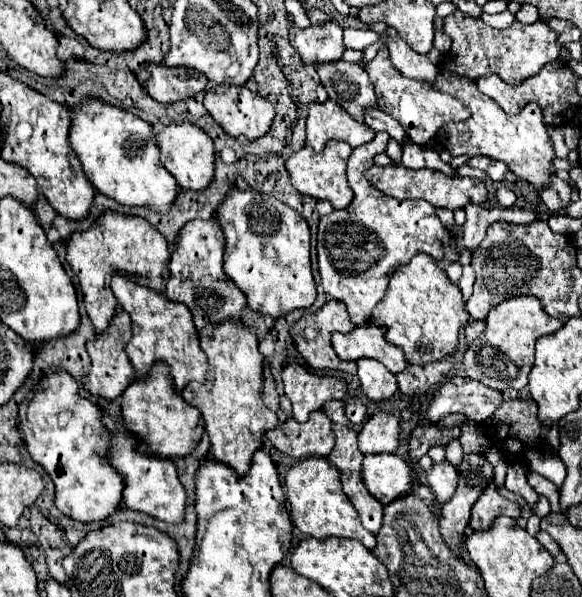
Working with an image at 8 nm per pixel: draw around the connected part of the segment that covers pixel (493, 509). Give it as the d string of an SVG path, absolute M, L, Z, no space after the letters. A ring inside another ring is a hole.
M490 478L490 484L484 488L480 500L472 508L472 520L470 526L474 530L486 530L496 516L510 516L520 518L522 506L504 498L500 494L500 488L496 486L496 480Z

